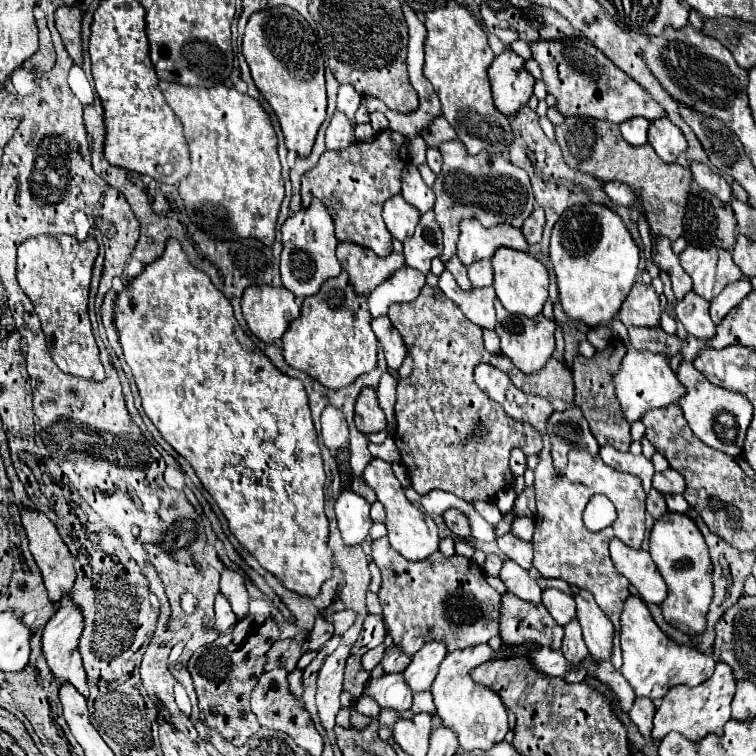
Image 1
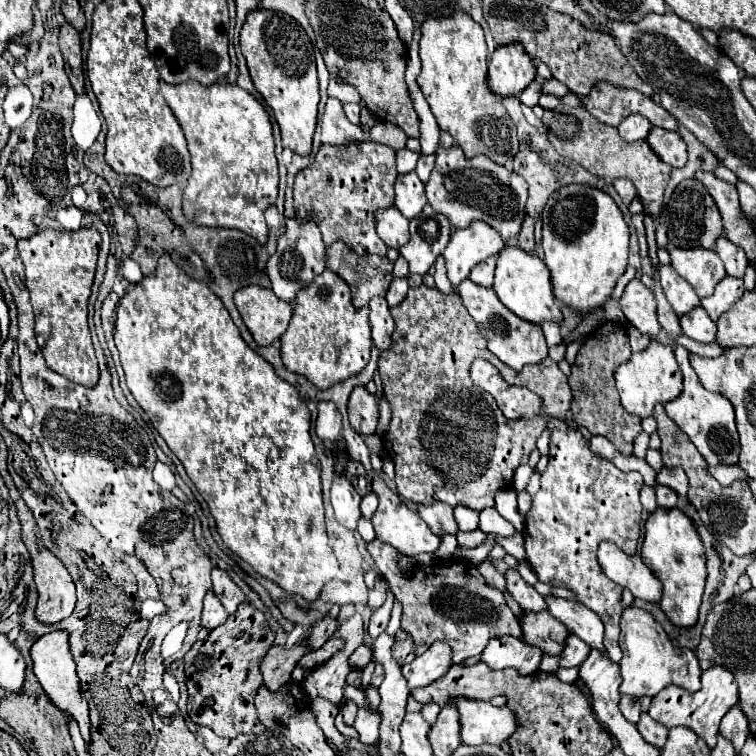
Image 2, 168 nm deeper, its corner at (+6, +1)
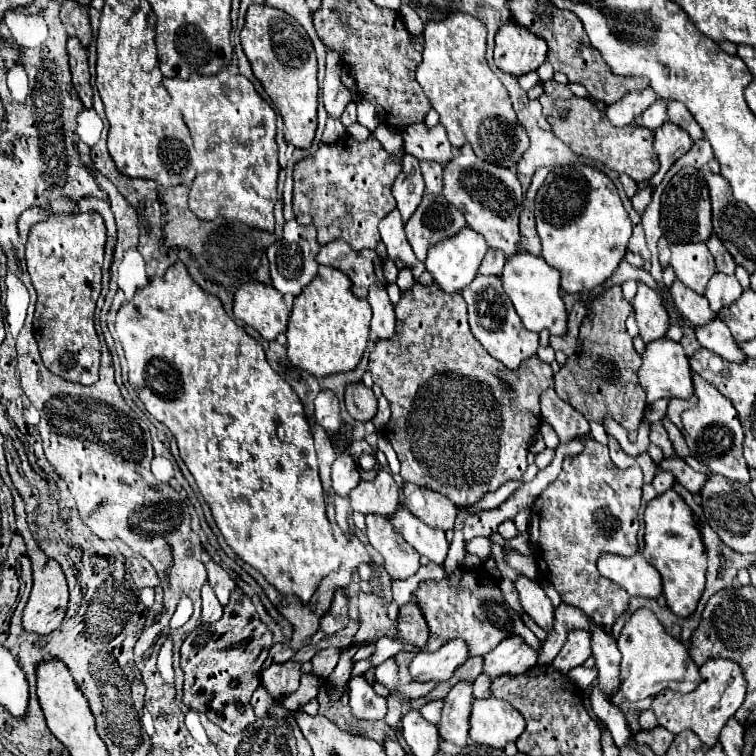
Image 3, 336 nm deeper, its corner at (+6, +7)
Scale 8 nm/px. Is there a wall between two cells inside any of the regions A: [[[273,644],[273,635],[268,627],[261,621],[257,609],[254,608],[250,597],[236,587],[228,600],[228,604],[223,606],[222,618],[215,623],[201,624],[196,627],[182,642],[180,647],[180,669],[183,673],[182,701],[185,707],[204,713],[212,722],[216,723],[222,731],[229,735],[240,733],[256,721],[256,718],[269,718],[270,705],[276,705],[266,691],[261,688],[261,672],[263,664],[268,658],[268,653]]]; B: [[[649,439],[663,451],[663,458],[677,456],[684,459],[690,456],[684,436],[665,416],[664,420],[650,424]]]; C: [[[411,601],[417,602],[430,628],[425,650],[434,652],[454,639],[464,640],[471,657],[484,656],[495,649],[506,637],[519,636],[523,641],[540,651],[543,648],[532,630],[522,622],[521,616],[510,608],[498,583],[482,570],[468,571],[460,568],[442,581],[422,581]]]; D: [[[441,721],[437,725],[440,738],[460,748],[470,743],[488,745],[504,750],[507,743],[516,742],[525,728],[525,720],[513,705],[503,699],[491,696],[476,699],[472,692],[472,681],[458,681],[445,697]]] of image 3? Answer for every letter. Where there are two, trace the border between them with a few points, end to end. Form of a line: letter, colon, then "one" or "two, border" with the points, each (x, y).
A: two, border (259, 687), (253, 692), (249, 700), (251, 709), (257, 717)
B: two, border (663, 420), (663, 427), (675, 455)
C: one
D: two, border (475, 698), (472, 701), (468, 720), (468, 739), (470, 742)

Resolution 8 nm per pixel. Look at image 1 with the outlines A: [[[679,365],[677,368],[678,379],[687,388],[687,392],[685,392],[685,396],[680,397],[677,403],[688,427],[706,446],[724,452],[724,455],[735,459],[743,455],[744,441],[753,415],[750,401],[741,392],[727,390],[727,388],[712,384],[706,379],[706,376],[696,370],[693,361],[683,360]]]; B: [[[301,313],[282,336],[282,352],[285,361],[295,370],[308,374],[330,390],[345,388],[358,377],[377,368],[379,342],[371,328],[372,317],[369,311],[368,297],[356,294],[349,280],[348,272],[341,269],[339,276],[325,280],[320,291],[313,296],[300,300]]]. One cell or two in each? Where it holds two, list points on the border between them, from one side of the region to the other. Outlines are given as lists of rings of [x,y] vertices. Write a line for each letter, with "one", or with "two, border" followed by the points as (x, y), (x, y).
A: one
B: one

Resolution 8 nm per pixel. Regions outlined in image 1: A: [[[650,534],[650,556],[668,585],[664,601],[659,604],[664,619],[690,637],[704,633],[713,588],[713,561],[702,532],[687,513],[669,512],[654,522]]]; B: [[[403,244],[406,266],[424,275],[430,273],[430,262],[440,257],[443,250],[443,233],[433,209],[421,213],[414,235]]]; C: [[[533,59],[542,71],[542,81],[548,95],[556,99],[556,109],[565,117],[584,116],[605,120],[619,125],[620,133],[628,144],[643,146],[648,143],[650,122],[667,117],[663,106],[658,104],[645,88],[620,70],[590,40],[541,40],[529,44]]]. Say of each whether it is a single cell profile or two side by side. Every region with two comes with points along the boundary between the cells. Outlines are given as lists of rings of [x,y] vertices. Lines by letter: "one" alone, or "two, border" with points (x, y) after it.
A: one
B: one
C: two, border (650, 121), (640, 116), (635, 116), (625, 119), (618, 124)

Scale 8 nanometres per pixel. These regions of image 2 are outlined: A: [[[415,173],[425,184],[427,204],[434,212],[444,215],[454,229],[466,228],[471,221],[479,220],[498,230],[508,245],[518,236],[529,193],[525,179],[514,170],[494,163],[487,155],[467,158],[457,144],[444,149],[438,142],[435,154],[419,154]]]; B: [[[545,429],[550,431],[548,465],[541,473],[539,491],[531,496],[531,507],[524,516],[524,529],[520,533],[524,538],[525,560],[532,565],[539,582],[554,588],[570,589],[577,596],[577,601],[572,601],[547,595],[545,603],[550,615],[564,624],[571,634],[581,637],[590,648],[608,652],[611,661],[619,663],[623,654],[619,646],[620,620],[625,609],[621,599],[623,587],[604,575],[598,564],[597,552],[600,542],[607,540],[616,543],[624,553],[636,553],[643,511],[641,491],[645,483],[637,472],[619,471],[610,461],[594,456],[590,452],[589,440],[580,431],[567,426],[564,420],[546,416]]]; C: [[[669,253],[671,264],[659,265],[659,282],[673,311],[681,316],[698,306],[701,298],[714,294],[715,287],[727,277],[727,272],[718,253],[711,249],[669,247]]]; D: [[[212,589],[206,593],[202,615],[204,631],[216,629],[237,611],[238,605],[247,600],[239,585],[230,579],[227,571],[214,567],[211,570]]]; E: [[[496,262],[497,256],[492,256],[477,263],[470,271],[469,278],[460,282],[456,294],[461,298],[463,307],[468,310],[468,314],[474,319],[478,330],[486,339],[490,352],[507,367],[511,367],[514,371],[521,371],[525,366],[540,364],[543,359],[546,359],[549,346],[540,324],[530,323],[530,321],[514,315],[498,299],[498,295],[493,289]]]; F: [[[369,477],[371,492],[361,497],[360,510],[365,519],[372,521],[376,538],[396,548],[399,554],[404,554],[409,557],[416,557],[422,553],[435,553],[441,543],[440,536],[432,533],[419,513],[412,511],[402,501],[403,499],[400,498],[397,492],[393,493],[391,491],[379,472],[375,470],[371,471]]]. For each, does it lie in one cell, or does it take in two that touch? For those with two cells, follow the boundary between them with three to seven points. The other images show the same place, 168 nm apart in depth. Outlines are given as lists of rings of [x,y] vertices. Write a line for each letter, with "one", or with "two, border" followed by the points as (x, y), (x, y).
A: two, border (435, 154), (434, 164), (428, 180), (424, 183)
B: two, border (576, 601), (587, 606), (601, 621), (604, 628), (602, 643), (605, 650)
C: two, border (671, 264), (686, 281), (700, 298)
D: two, border (210, 590), (220, 602), (229, 614)
E: two, border (468, 278), (481, 286), (492, 287)
F: two, border (371, 492), (378, 501), (371, 520)

